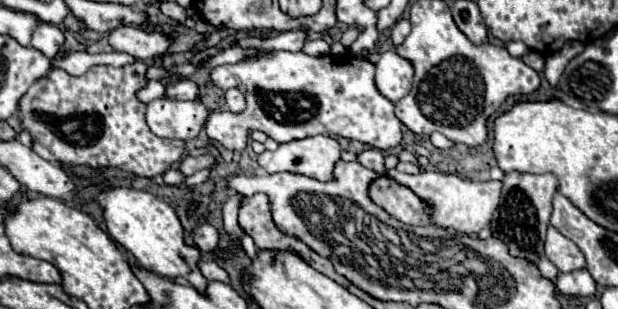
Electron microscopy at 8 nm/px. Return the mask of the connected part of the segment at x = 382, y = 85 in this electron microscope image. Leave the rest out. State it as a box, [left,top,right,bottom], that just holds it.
[375,51,413,103]

